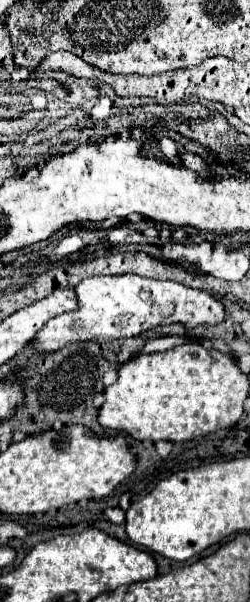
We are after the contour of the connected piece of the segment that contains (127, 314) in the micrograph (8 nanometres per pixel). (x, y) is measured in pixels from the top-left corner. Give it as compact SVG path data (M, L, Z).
M135 274L119 276L93 276L81 280L77 286L79 308L49 320L43 332L35 336L37 352L53 352L71 342L83 340L113 340L137 336L159 324L181 322L185 328L195 328L201 324L217 324L223 320L223 304L215 300L205 290L193 290L173 280L153 280Z

